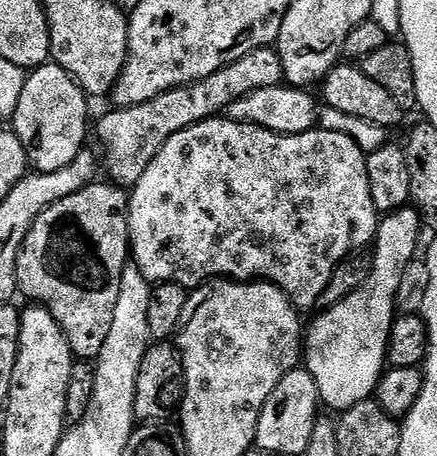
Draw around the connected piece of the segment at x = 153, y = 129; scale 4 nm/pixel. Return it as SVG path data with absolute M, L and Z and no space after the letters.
M267 46L242 56L242 60L234 60L201 82L191 82L189 86L167 90L154 96L154 100L146 100L146 104L109 109L109 114L94 126L94 134L96 130L100 146L104 149L102 166L103 169L104 166L108 169L107 177L121 188L135 186L138 180L142 180L142 172L150 168L150 160L158 156L170 136L194 124L205 122L207 118L223 115L228 106L234 104L234 100L240 100L250 92L258 92L258 88L274 88L283 82L284 69L280 51Z

